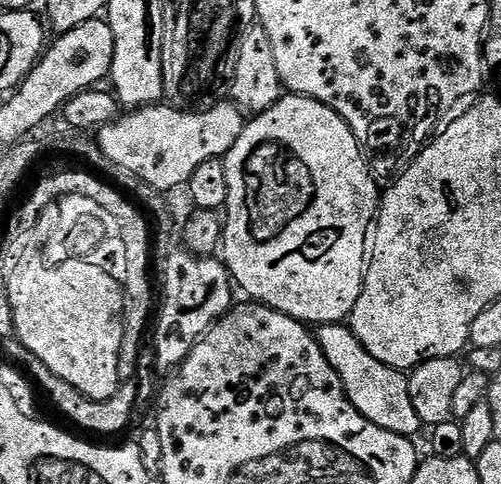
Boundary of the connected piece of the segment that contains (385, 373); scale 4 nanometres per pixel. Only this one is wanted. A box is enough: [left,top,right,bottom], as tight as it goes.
[315,322,423,437]

